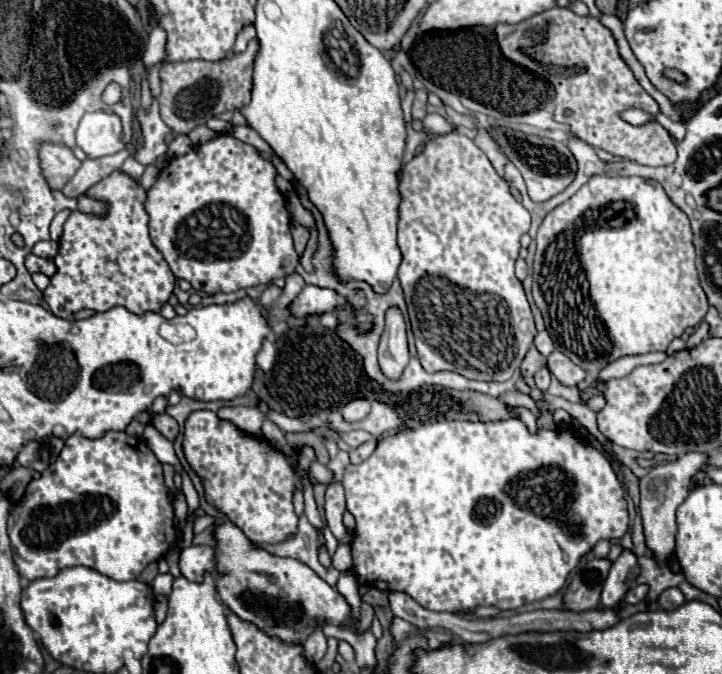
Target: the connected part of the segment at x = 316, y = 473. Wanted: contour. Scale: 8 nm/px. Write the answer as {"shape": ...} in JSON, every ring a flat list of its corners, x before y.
{"shape":[[314,462,312,466,310,466,310,472,312,472,312,476,318,480,318,482,324,482,324,484,330,484,332,482,332,474,326,470,326,466,322,466,320,462]]}

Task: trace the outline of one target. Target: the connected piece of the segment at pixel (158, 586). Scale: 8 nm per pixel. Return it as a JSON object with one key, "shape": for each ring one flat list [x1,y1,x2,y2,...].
{"shape":[[158,574,151,583,151,587,156,594,168,594,172,588,172,576,170,574]]}

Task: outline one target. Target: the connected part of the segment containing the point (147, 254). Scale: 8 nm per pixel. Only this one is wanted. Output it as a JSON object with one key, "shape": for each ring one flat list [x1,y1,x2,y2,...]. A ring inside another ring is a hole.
{"shape":[[114,170,110,176,102,178,94,186,86,190,86,196,104,202,106,212,102,216,88,214,74,210,70,218,64,224,64,232,60,236,60,248,58,256,54,258,56,274,50,278,50,286,42,292,44,302,50,306,52,314,58,318,72,318,74,312,90,308,96,312,106,312,114,306,124,306,132,314,146,314,146,312,160,312,160,306,168,302,172,290,174,290,174,274,164,262,162,254,154,248,150,236,148,236,148,214,144,210,146,190,140,188,140,184,122,170]]}

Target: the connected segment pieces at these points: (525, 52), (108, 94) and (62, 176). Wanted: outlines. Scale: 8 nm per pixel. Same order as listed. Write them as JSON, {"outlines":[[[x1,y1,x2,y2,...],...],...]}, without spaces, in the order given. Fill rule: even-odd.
{"outlines":[[[550,8,544,10,532,18,526,18,524,22,518,22,514,26,498,24,496,26,496,38,498,46,504,54,514,64,524,66,530,72,536,72,544,76,556,90,556,100,554,100,554,120,568,124,572,134,584,140,586,144,600,148,608,152,614,158,628,158,638,164,646,166,668,166,676,160,676,146,670,140,670,134,664,126,660,126,656,120,650,120,642,126,632,126,626,122,620,114,624,110,644,110,650,116,658,116,658,104,642,90,642,86,634,80,630,68,624,64,624,60,618,54,616,42,610,34,610,30,594,16,576,16,568,8],[564,110,570,110,572,116,564,116]],[[110,82,102,92,104,104,116,104,116,102,120,102,120,98,122,98,122,88,116,82]],[[44,144,40,150,40,158,42,158,44,176,48,178,52,188,62,188,80,168,80,160,76,160,72,150,62,146]]]}

